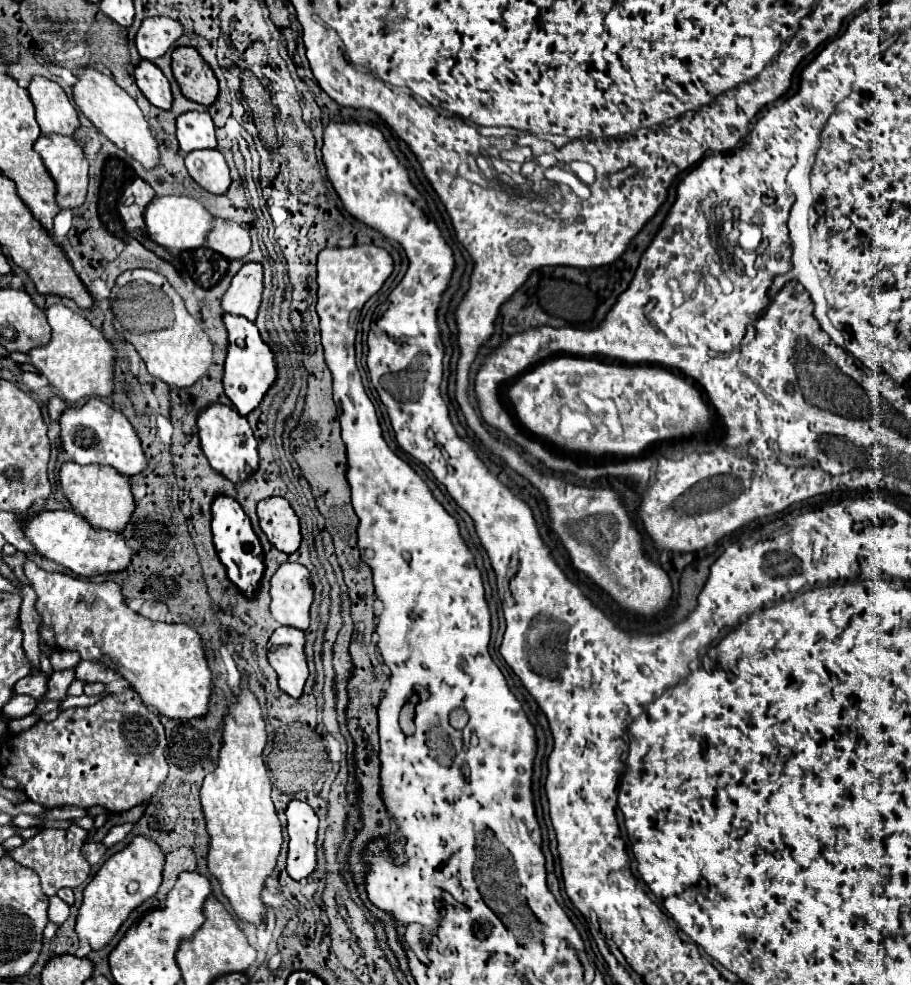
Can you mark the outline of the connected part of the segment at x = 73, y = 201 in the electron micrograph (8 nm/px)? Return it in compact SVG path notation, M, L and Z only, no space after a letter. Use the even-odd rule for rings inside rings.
M48 134L40 136L34 144L34 150L42 156L48 172L56 180L56 200L60 208L78 208L86 200L86 190L88 190L88 160L82 152L82 148L76 144L72 136L62 136L62 134Z

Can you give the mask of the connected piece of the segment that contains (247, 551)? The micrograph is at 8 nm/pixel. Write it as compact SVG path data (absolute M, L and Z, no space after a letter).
M218 496L212 504L212 534L214 534L214 546L218 552L220 562L226 566L230 582L244 594L246 598L254 598L260 590L260 580L264 576L264 550L260 546L258 536L252 530L250 518L244 514L240 504L232 498Z

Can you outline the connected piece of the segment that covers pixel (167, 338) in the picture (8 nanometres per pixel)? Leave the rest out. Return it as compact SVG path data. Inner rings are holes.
M170 294L170 302L174 302L174 326L170 326L170 330L154 330L154 334L138 334L138 338L130 338L130 344L136 348L152 376L176 388L190 388L206 376L212 364L212 342L188 314L178 294Z

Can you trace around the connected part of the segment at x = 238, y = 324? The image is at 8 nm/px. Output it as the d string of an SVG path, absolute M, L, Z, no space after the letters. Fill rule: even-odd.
M226 314L224 324L230 334L230 348L228 348L226 366L224 366L224 390L230 396L230 400L234 402L234 406L238 408L238 412L242 416L246 416L254 408L258 408L258 404L262 402L266 392L274 386L274 382L278 378L276 360L274 360L274 352L270 350L270 346L260 338L260 332L254 322L250 322L242 316Z

